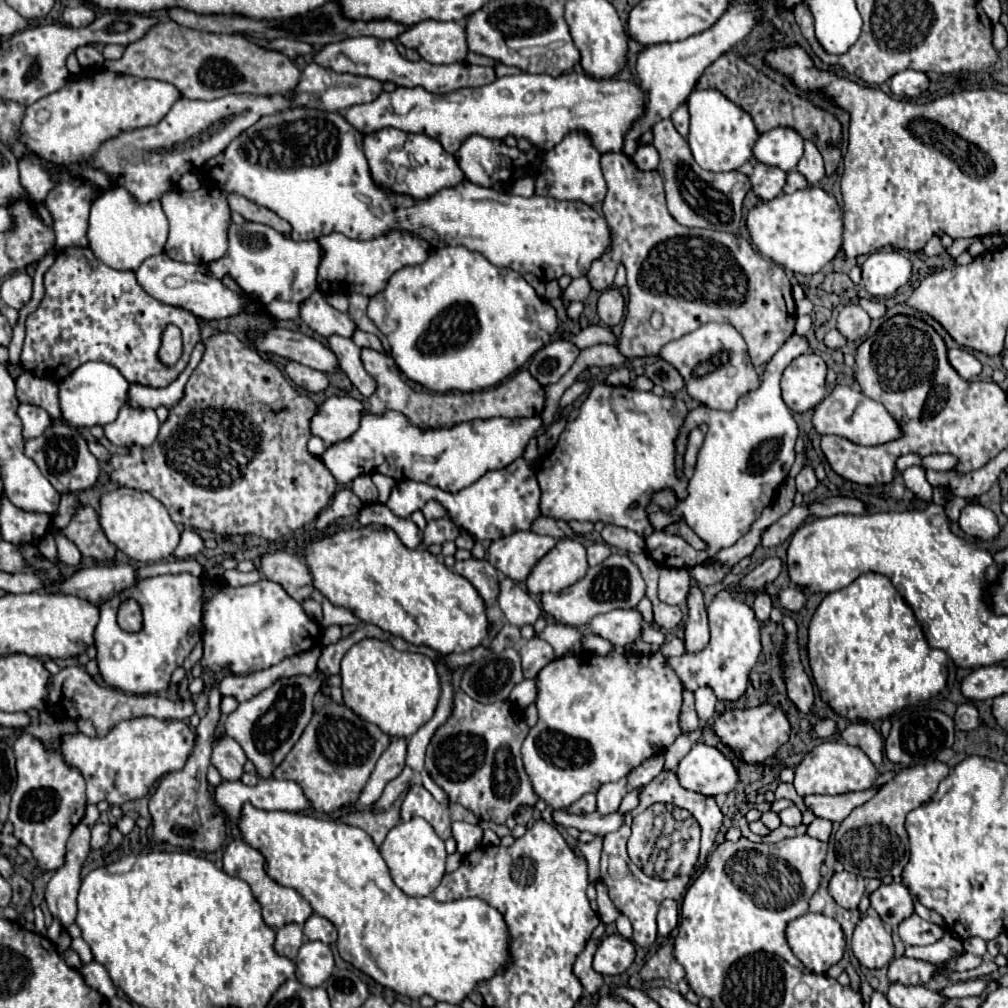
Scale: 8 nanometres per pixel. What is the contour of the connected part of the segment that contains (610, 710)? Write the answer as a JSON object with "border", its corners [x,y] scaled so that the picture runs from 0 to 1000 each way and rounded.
{"border":[[[606,647],[602,651],[576,649],[555,653],[535,667],[533,685],[535,716],[525,724],[517,748],[531,786],[549,804],[563,804],[578,788],[592,786],[602,776],[612,776],[642,752],[664,742],[676,728],[674,704],[678,681],[672,669],[660,661],[656,647],[644,651]]]}

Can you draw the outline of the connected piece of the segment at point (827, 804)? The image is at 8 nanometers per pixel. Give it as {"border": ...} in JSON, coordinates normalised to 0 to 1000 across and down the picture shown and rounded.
{"border":[[[858,784],[858,786],[840,786],[840,788],[832,788],[832,790],[799,790],[797,796],[803,804],[807,804],[807,808],[811,812],[818,812],[824,815],[836,815],[846,802],[858,798],[868,786],[866,784]]]}

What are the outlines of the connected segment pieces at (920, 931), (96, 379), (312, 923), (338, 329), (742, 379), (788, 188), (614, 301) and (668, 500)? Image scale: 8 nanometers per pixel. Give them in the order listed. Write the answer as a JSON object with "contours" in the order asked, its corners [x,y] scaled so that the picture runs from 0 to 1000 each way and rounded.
{"contours":[[[[906,907],[902,913],[894,915],[892,929],[898,938],[918,938],[918,937],[926,937],[926,935],[934,933],[936,921]]],[[[88,359],[76,365],[68,377],[63,377],[59,381],[59,399],[63,415],[76,425],[90,425],[90,423],[104,423],[116,417],[120,403],[128,397],[128,379],[124,373],[110,361],[104,359]]],[[[311,907],[311,909],[303,915],[301,925],[303,925],[303,929],[305,929],[307,933],[318,933],[320,937],[330,937],[330,935],[334,933],[334,923],[332,923],[332,919],[330,919],[324,911],[320,911],[320,909],[316,909],[316,907]]],[[[316,288],[311,290],[311,294],[299,302],[299,317],[309,327],[313,327],[314,331],[318,331],[322,335],[326,335],[330,331],[348,335],[354,327],[352,319],[344,312],[326,304],[322,294]]],[[[697,321],[689,329],[664,339],[654,353],[674,367],[684,393],[707,407],[727,407],[737,391],[751,387],[753,383],[753,373],[743,357],[739,337],[723,321]]],[[[785,169],[785,171],[781,171],[781,181],[779,181],[779,187],[777,187],[777,190],[781,190],[781,192],[785,192],[785,190],[789,190],[789,188],[795,188],[795,187],[799,187],[801,185],[801,179],[791,171],[791,169]]],[[[604,286],[596,292],[594,302],[592,302],[592,310],[594,310],[594,315],[598,317],[600,323],[614,321],[618,315],[618,308],[620,308],[620,298],[612,286]]],[[[660,484],[660,486],[654,486],[648,490],[648,498],[654,500],[658,506],[664,506],[670,502],[672,494],[670,494],[670,488],[666,484]]]]}

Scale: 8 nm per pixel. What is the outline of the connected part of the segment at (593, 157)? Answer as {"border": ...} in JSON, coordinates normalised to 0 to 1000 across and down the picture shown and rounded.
{"border":[[[566,131],[549,149],[541,151],[539,165],[531,175],[531,192],[551,198],[574,198],[584,204],[598,200],[602,185],[594,167],[596,153],[588,147],[586,139],[576,131]]]}

